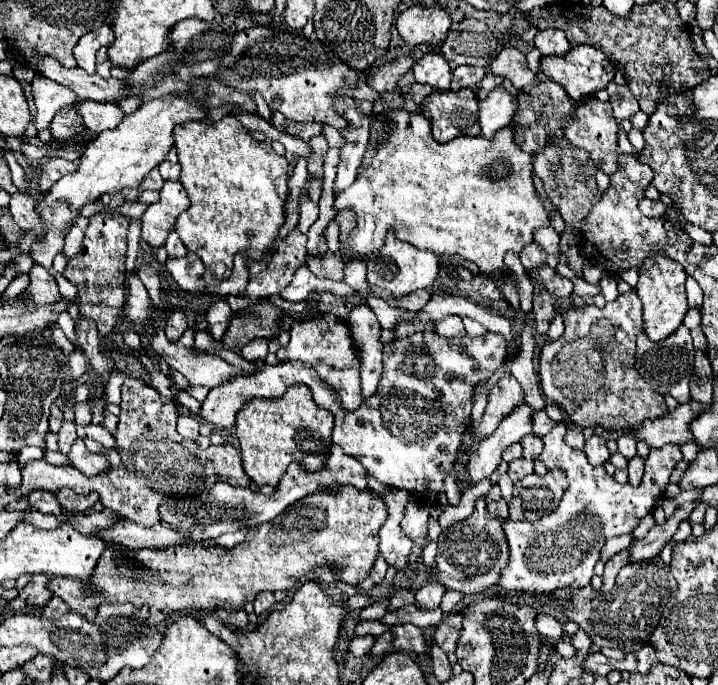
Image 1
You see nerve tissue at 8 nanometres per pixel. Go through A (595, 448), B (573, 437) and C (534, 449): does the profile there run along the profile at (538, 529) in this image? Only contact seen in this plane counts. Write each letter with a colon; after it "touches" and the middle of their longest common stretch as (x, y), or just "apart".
A: touches (589, 461)
B: touches (567, 444)
C: touches (542, 448)

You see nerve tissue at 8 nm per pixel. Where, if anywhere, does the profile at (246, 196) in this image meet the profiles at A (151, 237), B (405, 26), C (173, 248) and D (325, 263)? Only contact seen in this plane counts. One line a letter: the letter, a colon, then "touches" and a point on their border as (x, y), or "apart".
A: touches (189, 201)
B: apart
C: touches (181, 240)
D: apart

